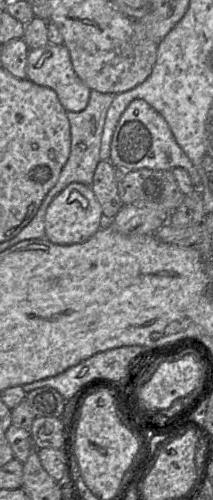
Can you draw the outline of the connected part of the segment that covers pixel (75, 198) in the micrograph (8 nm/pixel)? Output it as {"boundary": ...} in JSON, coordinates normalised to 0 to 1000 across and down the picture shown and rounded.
{"boundary":[[[329,366],[272,386],[211,428],[211,476],[277,490],[390,486],[427,476],[488,448],[474,410],[427,374]]]}

